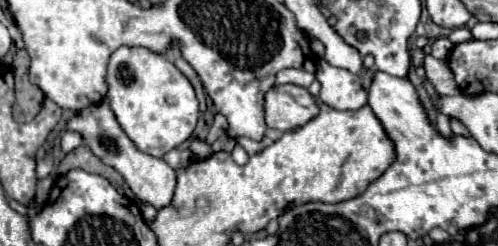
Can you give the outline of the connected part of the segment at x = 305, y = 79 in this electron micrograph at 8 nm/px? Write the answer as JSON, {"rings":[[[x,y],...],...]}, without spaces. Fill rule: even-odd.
{"rings":[[[282,70],[276,74],[276,84],[296,84],[308,88],[314,80],[314,74],[306,70]]]}

